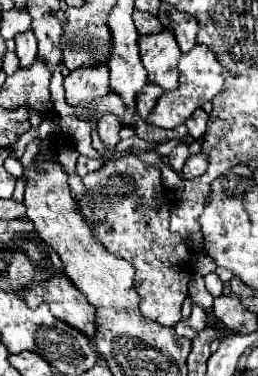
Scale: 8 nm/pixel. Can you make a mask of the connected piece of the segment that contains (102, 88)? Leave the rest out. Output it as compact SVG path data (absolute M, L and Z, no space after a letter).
M82 66L72 70L64 78L64 90L66 90L66 102L74 108L88 106L96 98L108 94L108 66Z

